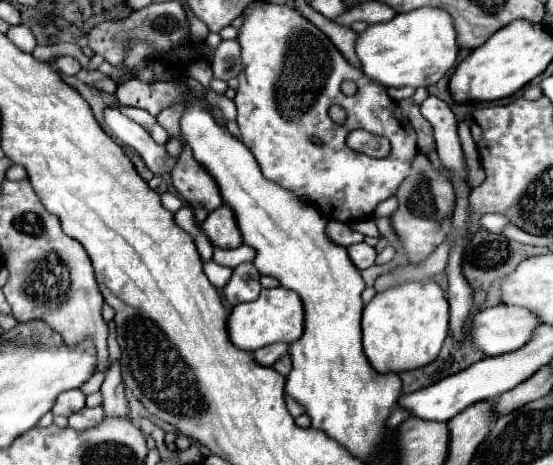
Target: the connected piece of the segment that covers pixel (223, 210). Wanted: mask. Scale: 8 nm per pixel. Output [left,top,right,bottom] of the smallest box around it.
[203,206,241,248]

